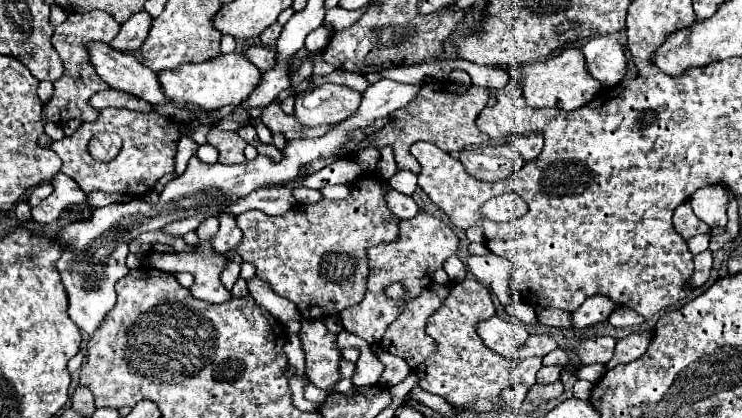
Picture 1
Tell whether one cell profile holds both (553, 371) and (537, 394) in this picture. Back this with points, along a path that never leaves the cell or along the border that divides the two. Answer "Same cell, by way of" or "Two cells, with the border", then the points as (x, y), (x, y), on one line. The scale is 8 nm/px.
Two cells, with the border (535, 383), (550, 385), (560, 380)

